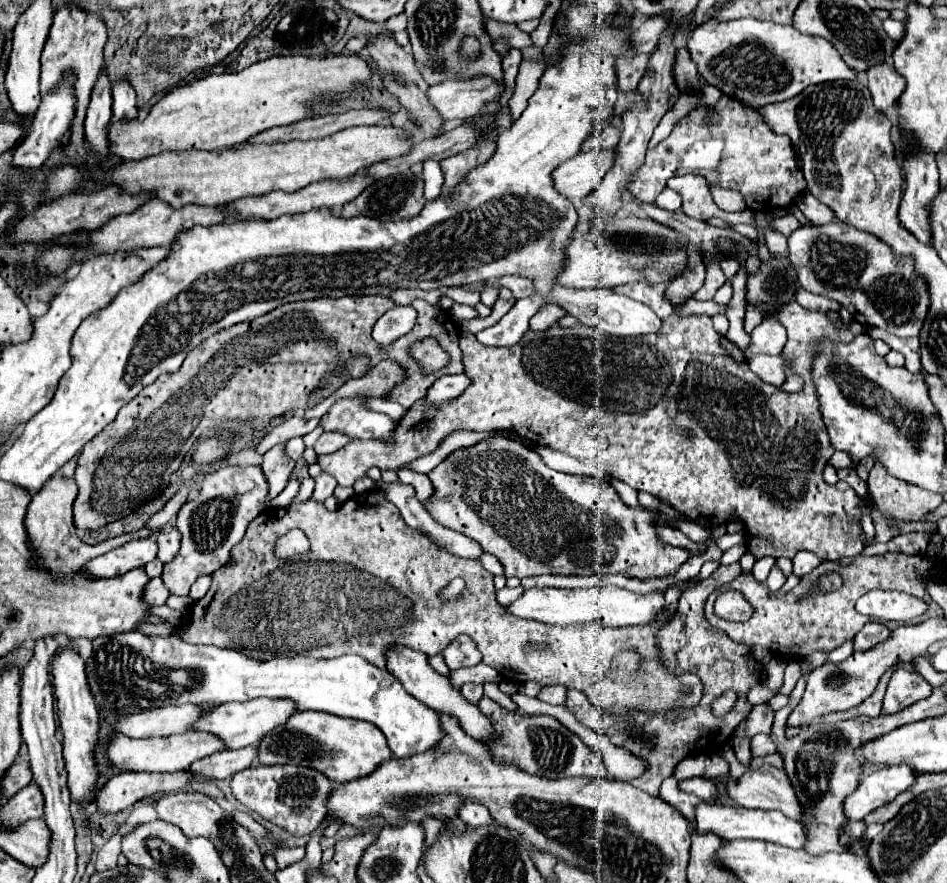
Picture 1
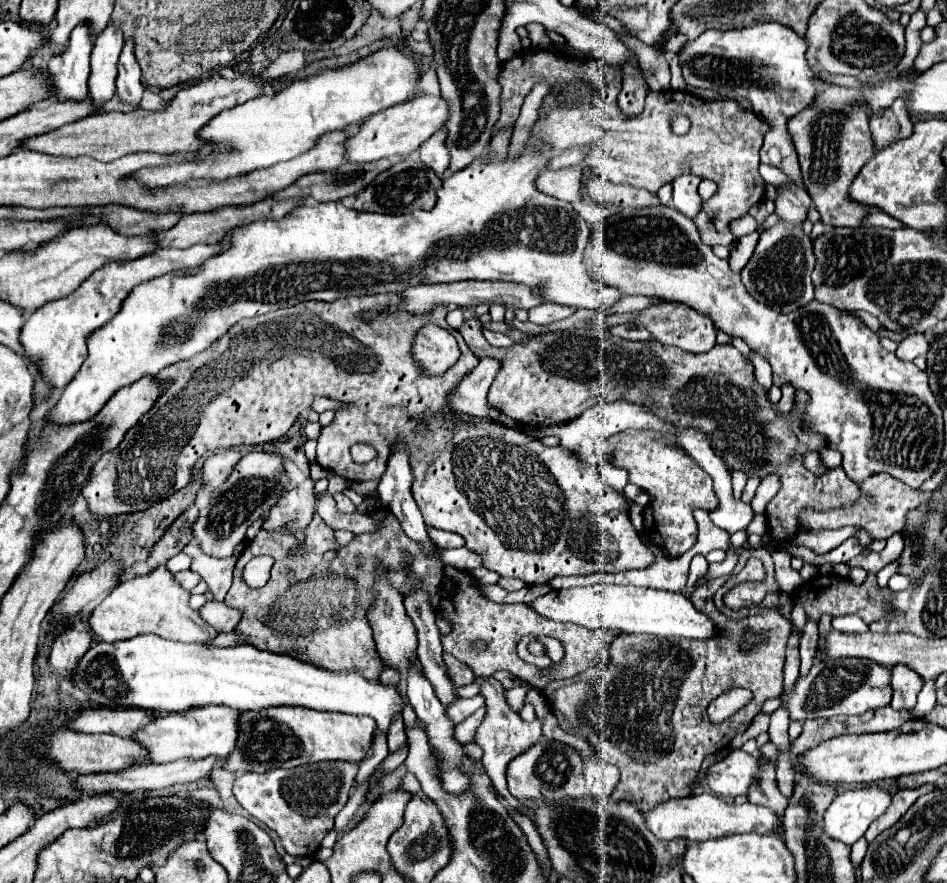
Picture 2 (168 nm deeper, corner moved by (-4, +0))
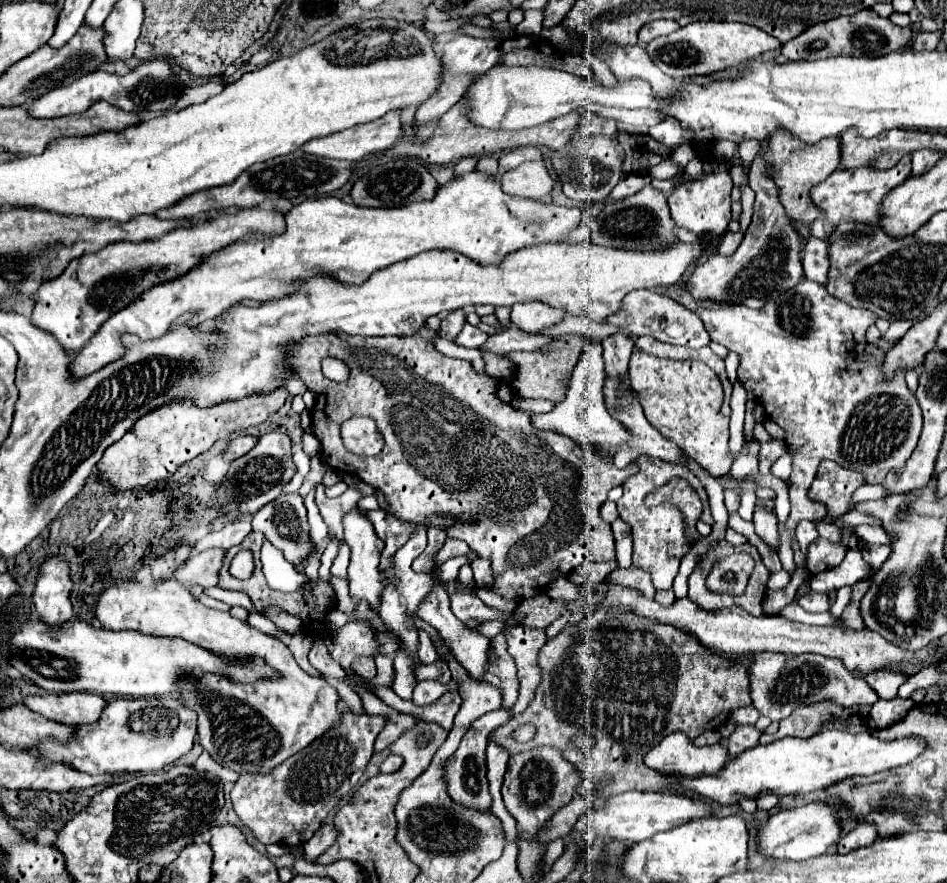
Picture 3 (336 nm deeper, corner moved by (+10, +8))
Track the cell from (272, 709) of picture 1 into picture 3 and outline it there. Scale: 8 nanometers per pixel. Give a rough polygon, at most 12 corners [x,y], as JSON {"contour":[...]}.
{"contour":[[116,697],[34,755],[86,773],[150,773],[194,747],[180,697]]}

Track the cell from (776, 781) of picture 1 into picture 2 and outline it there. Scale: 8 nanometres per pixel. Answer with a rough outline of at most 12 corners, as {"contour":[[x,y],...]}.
{"contour":[[736,749],[706,769],[716,795],[748,793],[758,759]]}

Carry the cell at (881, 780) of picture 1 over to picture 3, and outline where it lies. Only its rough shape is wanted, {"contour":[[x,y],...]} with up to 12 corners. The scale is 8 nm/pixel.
{"contour":[[812,801],[772,815],[758,847],[802,861],[840,839],[838,807]]}

